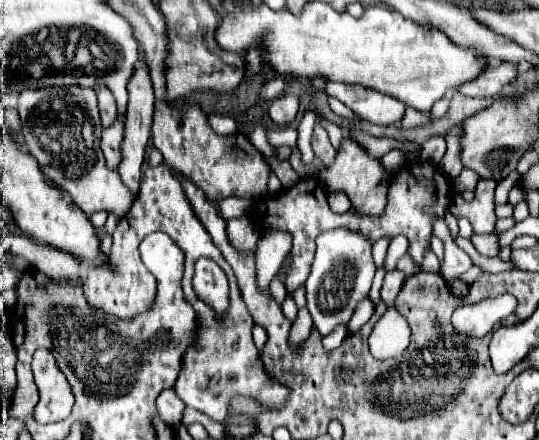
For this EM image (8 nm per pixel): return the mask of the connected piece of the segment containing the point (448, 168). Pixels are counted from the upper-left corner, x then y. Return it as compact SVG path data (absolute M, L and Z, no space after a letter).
M462 124L454 126L454 128L450 130L450 134L446 136L448 150L446 150L442 162L438 164L438 170L440 170L448 180L456 178L456 176L462 172L462 168L464 168L462 162L460 162L460 158L458 158L458 152L460 152L460 148L458 148L458 138L460 138L460 132L462 132L460 126L462 126Z

